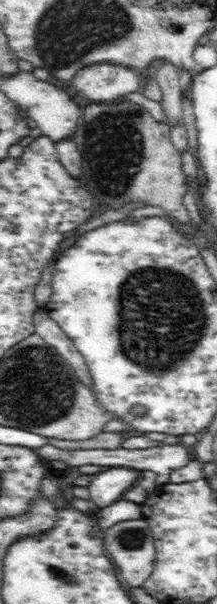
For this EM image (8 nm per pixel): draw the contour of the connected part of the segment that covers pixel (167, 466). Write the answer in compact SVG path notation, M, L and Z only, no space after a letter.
M182 443L175 445L164 445L145 449L90 449L90 450L62 450L53 447L52 445L43 445L32 448L35 454L40 454L47 461L65 460L71 467L77 468L81 465L101 465L110 467L131 466L137 470L151 470L155 473L155 485L164 485L169 483L169 475L173 470L177 470L187 464L189 456L187 450L182 446Z

